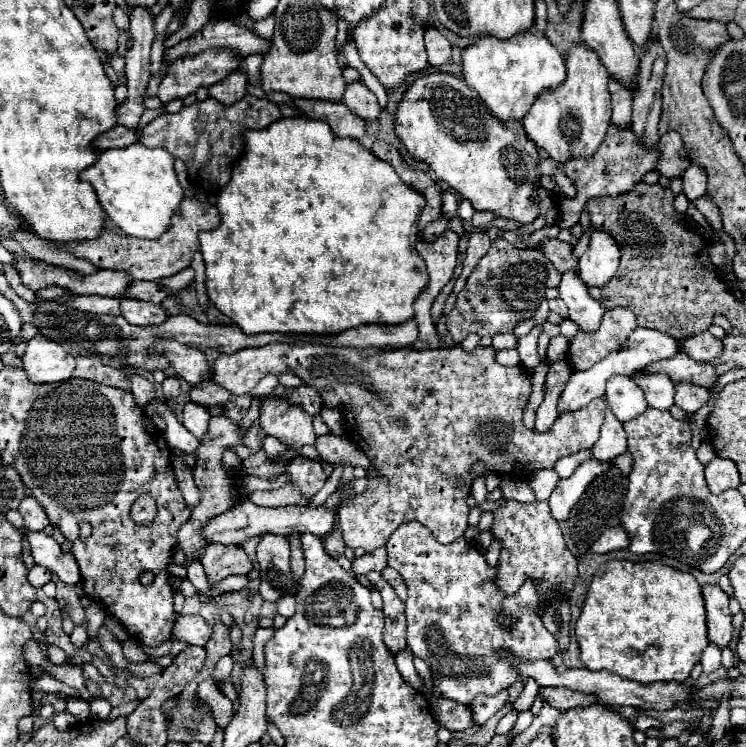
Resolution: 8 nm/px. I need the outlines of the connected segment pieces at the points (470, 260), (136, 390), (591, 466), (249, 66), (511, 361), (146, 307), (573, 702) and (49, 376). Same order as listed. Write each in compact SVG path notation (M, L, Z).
M476 231L476 235L470 235L470 245L468 245L468 253L464 259L464 269L460 273L460 277L456 279L456 287L454 287L454 295L458 295L468 279L468 275L472 273L472 269L478 265L478 261L488 253L490 247L490 237L486 231Z
M124 369L124 371L132 381L132 395L134 395L134 401L138 403L138 407L146 407L146 403L156 399L154 383L150 383L148 379L136 375L136 371L130 371L130 369Z
M586 459L586 461L580 463L580 467L574 471L572 477L560 479L556 489L552 491L552 495L548 499L552 517L558 523L566 521L570 511L572 511L572 507L578 503L580 495L588 489L588 485L594 481L594 477L600 477L610 467L612 467L612 463L602 463L602 461L596 461L596 459Z
M254 53L254 55L248 55L244 59L244 69L246 69L246 77L250 83L258 85L260 83L260 73L258 73L258 67L262 63L262 53Z
M504 349L504 351L498 351L496 361L500 365L520 365L520 355L516 349Z
M120 299L122 317L132 325L160 325L164 319L168 319L168 313L162 309L162 305L154 305L148 301L136 301L136 299Z
M540 687L538 695L542 697L544 703L548 703L550 707L556 707L560 711L568 711L572 707L588 707L588 705L592 705L596 701L594 695L570 691L570 689L564 689L564 687L558 687L558 689Z
M36 335L28 341L22 357L24 371L32 383L60 383L72 377L76 359L56 341L46 335Z

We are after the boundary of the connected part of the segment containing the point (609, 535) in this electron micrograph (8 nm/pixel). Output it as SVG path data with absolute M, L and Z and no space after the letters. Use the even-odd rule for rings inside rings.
M618 525L618 527L610 527L610 529L606 529L606 531L600 535L600 539L592 545L592 551L602 555L602 553L608 553L608 551L626 549L628 543L630 543L628 533L624 531L624 527Z

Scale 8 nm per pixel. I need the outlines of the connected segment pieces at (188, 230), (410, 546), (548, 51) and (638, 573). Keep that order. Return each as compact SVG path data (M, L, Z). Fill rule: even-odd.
M185 197L181 204L182 215L180 217L174 217L172 219L172 227L160 237L160 239L134 239L134 237L120 237L116 235L114 231L104 231L98 239L94 241L82 241L82 243L66 243L64 247L62 245L56 245L58 249L66 249L70 251L72 255L76 257L82 257L82 259L88 259L90 263L94 263L96 267L100 269L122 269L122 271L130 271L134 279L146 279L146 281L152 281L152 279L160 279L160 277L172 277L180 271L184 271L186 267L190 267L190 261L194 257L194 251L198 251L198 233L200 231L210 231L210 229L216 229L220 225L220 215L218 215L218 207L216 205L210 205L210 203L200 203L200 201L192 200Z
M412 521L412 523L404 523L394 531L394 535L386 543L386 549L388 549L388 565L392 565L404 577L404 583L408 587L408 599L406 599L408 647L416 657L426 661L426 665L432 671L434 689L440 695L466 705L478 693L496 695L498 691L508 689L514 681L518 681L518 673L512 661L498 659L496 655L498 649L510 649L516 657L528 661L552 659L554 653L558 651L558 641L548 633L548 629L544 627L538 615L536 585L532 581L526 581L516 595L506 597L494 585L496 567L490 567L484 555L474 545L470 545L464 537L456 539L454 543L442 545L434 539L434 535L424 525ZM498 613L518 619L510 631L504 631L496 623Z
M518 33L506 41L480 37L462 51L462 65L468 87L476 89L486 107L502 121L520 121L538 95L560 87L566 79L566 65L560 51L544 35L534 33Z
M608 561L598 567L592 579L582 615L576 623L576 637L580 643L580 661L590 671L606 669L644 685L656 681L684 683L708 647L702 589L690 573L682 573L660 561Z

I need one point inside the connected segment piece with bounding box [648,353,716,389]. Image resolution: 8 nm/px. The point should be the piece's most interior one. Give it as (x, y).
(680, 367)

